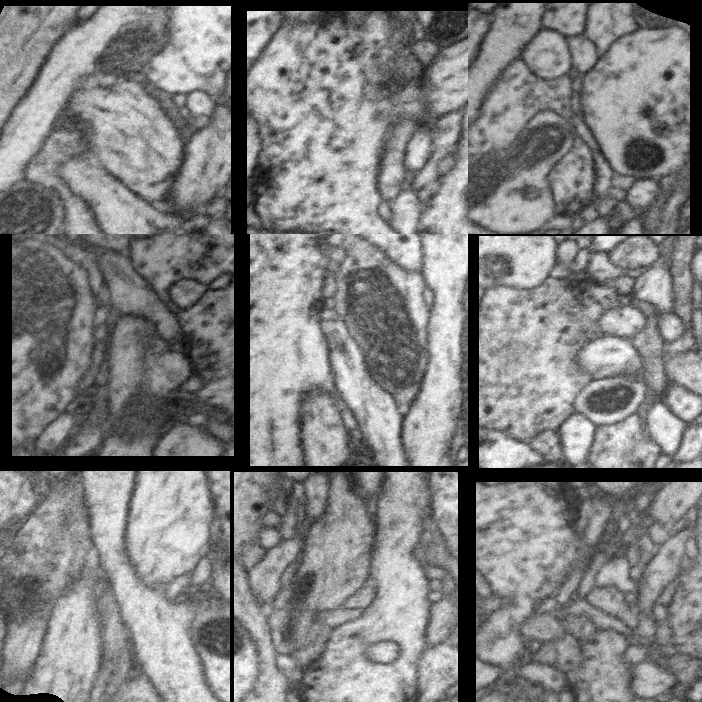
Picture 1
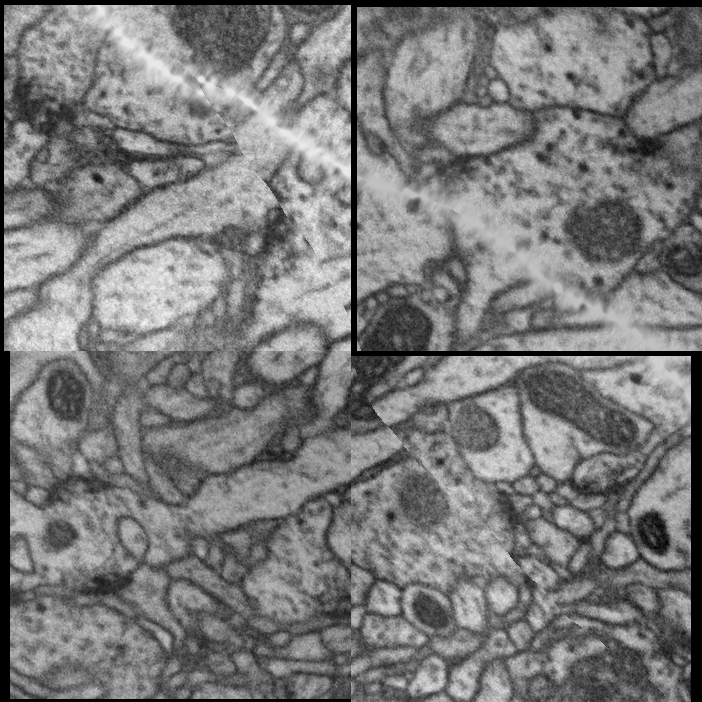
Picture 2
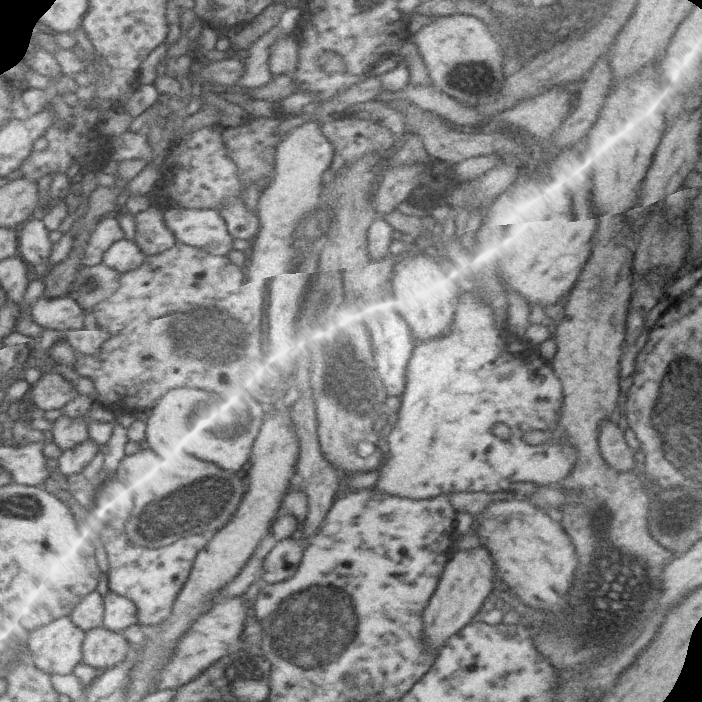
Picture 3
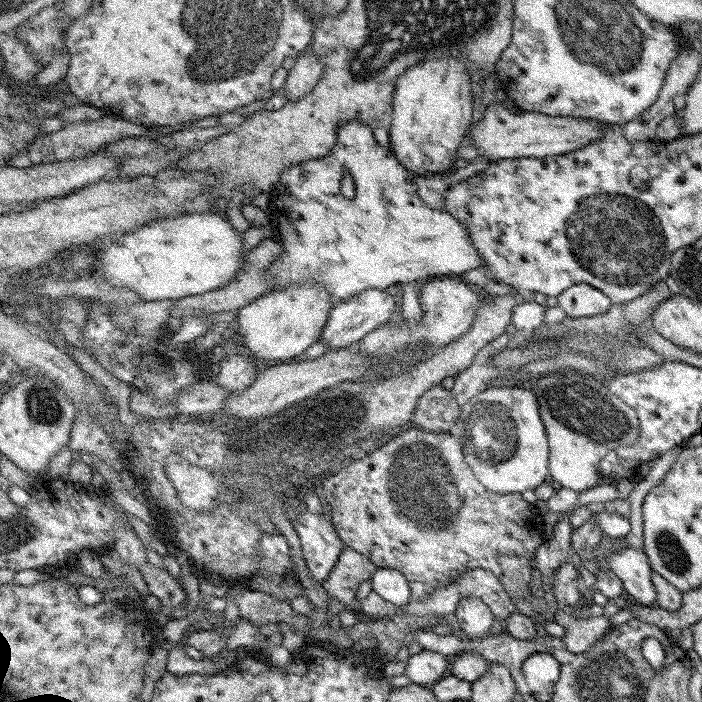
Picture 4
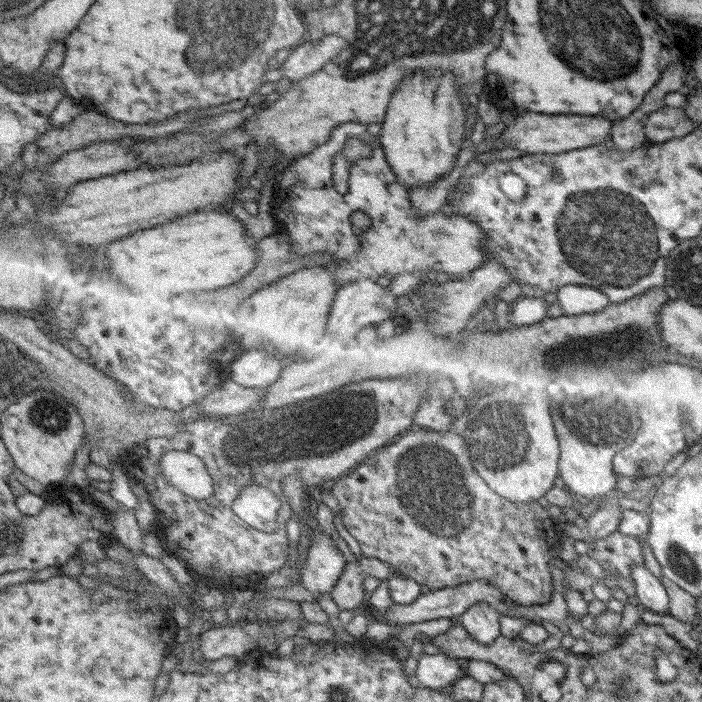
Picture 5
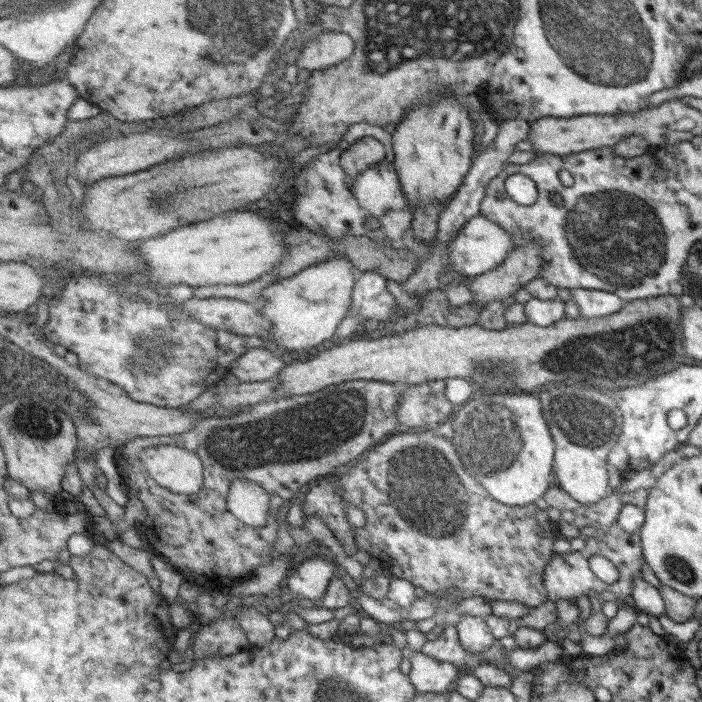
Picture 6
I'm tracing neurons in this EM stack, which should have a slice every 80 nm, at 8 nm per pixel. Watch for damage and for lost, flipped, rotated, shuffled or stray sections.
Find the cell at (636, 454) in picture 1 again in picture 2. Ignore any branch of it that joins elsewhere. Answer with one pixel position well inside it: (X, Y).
(379, 633)

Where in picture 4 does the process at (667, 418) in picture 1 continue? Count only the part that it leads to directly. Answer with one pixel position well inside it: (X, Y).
(426, 669)

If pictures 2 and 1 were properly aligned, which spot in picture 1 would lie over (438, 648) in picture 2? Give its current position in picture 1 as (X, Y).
(646, 408)

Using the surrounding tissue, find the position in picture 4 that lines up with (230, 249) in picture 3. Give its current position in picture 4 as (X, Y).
(320, 498)

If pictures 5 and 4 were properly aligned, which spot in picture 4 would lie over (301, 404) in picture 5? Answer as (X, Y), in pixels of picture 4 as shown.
(293, 403)

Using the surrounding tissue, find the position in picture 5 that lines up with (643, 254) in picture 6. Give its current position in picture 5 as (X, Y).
(635, 253)

